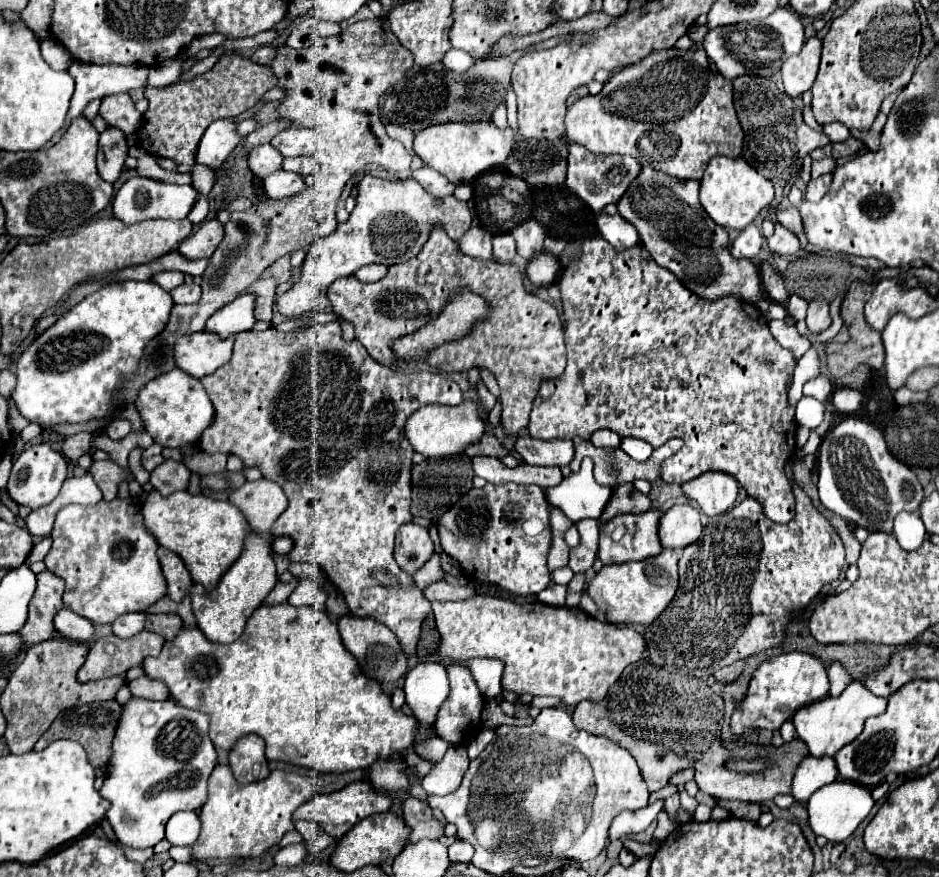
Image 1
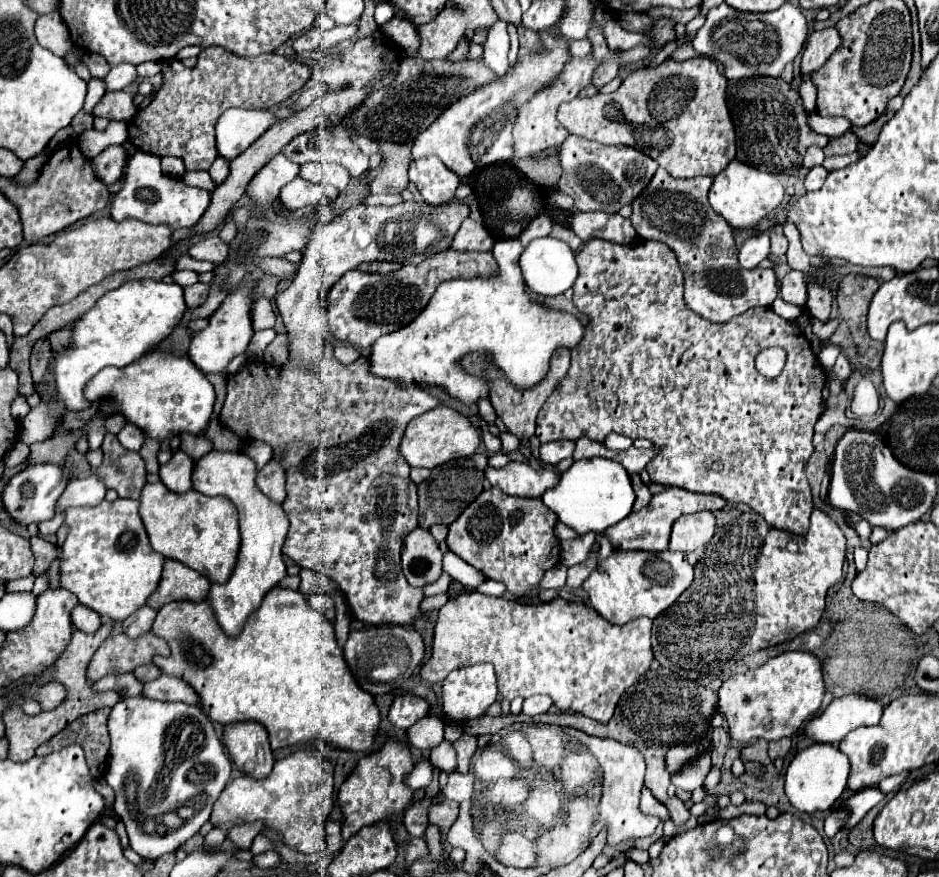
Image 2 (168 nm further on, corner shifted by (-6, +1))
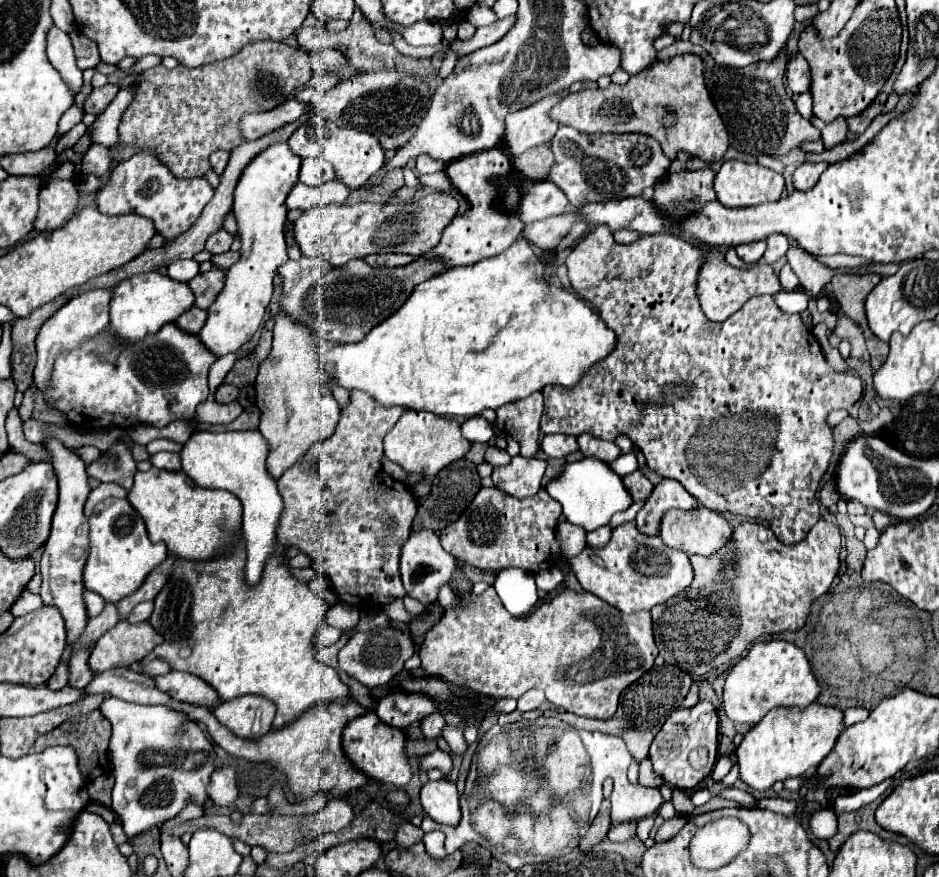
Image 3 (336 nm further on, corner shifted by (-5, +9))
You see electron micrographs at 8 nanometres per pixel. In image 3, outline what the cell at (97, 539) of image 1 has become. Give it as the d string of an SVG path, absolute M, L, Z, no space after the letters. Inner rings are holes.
M105 499L89 517L89 555L83 567L85 589L101 595L107 603L119 603L135 593L145 577L167 557L163 543L151 543L141 515L127 499Z

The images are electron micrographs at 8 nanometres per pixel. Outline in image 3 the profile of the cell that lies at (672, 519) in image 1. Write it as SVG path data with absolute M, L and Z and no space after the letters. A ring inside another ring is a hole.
M707 507L701 509L691 509L691 511L683 511L683 509L671 509L665 513L663 521L661 521L661 533L659 537L663 539L663 543L671 549L681 549L687 555L711 555L715 553L719 547L723 547L727 541L731 541L733 529L729 525L729 521L717 513L711 511Z

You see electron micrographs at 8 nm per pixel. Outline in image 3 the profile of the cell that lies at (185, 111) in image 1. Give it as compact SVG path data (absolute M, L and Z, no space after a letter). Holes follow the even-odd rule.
M275 41L245 45L237 55L209 65L179 65L175 69L157 65L143 71L137 95L121 117L121 151L111 151L111 157L113 161L123 161L139 147L153 147L159 151L161 163L177 177L203 177L209 171L209 155L213 151L231 151L243 141L237 129L241 113L273 109L309 79L309 55L303 49Z

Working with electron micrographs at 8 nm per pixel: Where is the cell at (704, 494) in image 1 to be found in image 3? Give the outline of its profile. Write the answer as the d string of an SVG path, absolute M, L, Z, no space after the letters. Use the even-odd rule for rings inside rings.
M663 479L639 509L635 525L643 535L659 535L659 525L669 509L699 509L703 507L679 481Z

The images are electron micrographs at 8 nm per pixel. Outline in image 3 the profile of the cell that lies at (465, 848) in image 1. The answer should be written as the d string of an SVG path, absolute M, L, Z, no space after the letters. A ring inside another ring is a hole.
M443 831L425 833L423 845L425 845L425 849L431 853L433 859L445 859L445 857L447 857L447 851L445 851L445 847L443 847L443 841L445 841Z

